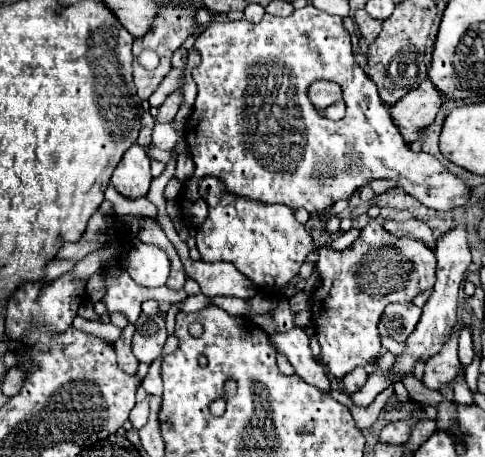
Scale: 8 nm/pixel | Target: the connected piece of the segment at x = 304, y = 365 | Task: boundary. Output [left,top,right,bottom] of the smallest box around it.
[269,327,329,391]

